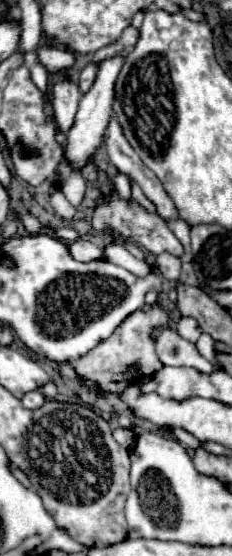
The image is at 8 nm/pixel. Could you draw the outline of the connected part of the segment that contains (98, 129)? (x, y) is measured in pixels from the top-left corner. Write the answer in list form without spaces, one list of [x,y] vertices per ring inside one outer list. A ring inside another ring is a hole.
[[[112,57],[112,59],[106,59],[100,67],[98,67],[98,77],[92,85],[92,89],[80,99],[80,107],[78,107],[78,113],[76,113],[76,119],[74,119],[74,125],[70,127],[68,131],[68,145],[66,145],[66,159],[76,167],[76,169],[82,169],[94,155],[94,151],[98,149],[98,145],[102,143],[104,139],[104,131],[106,131],[106,125],[108,125],[108,119],[114,115],[112,113],[112,101],[114,101],[114,83],[116,83],[116,77],[122,69],[122,57]]]

